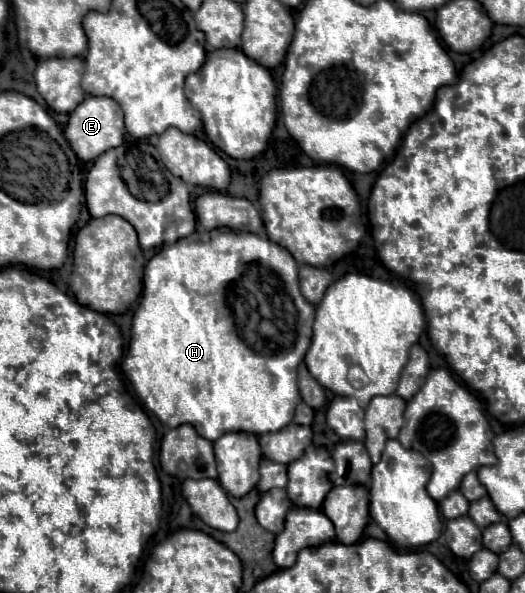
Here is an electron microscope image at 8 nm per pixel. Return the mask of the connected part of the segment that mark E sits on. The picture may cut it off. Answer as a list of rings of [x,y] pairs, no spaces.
[[[86,96],[74,112],[70,112],[68,124],[64,128],[64,136],[68,138],[72,150],[78,154],[82,162],[96,160],[102,152],[116,148],[124,142],[124,116],[118,102],[106,96]]]

